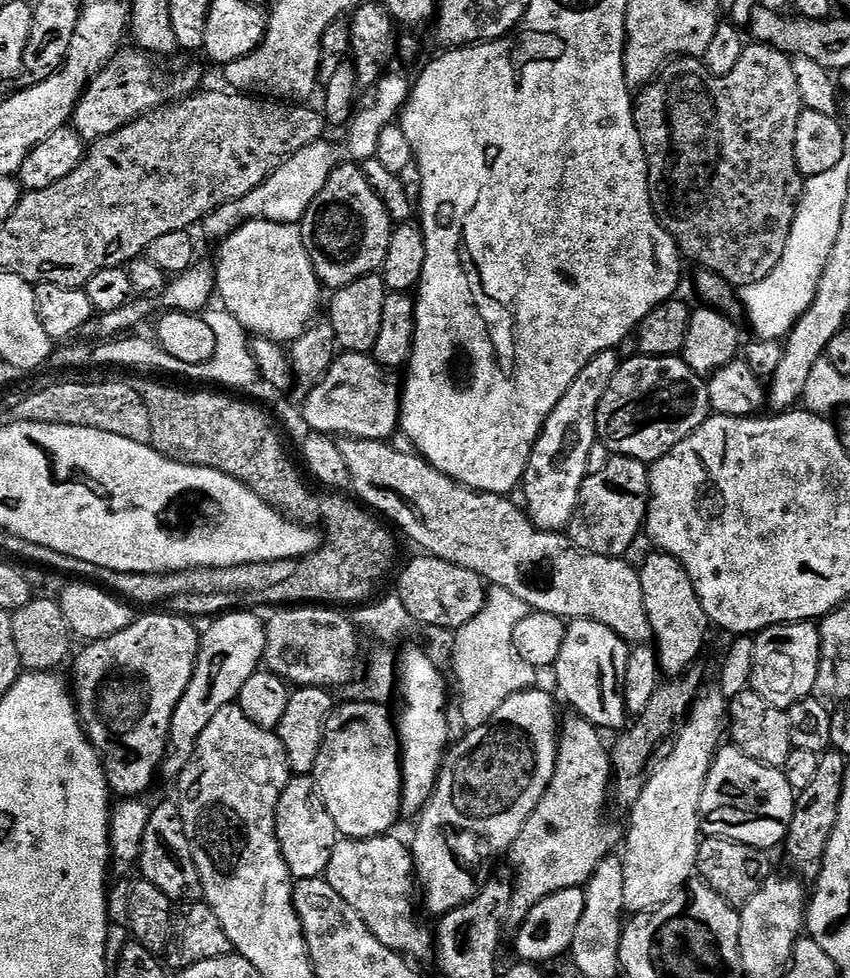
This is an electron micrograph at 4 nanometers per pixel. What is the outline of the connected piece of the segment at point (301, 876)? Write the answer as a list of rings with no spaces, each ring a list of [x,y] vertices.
[[[293,775],[286,790],[282,790],[276,807],[276,837],[293,881],[315,880],[327,873],[330,854],[336,845],[338,833],[334,818],[326,814],[326,806],[311,775]]]

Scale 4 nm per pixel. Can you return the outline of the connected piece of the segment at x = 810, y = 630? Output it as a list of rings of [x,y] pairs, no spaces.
[[[815,623],[779,624],[755,633],[751,691],[762,694],[770,706],[787,709],[816,691],[820,669],[820,630]]]

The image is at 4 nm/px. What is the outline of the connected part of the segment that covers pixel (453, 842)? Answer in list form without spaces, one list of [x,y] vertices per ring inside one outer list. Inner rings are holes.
[[[529,690],[519,692],[510,698],[506,698],[506,702],[502,702],[502,706],[498,706],[498,710],[494,714],[494,718],[490,718],[490,722],[486,722],[486,726],[478,726],[477,728],[467,729],[463,734],[464,737],[460,741],[453,743],[449,747],[445,757],[444,765],[440,767],[440,776],[436,779],[434,786],[434,794],[426,802],[426,806],[420,811],[416,824],[416,837],[410,840],[412,849],[412,866],[414,869],[414,880],[424,891],[424,904],[428,907],[428,912],[433,918],[439,918],[446,915],[450,910],[458,910],[458,906],[462,906],[466,902],[470,902],[479,894],[481,888],[488,883],[492,872],[492,859],[500,856],[511,849],[512,844],[518,838],[518,834],[522,832],[522,826],[530,818],[530,814],[534,814],[534,810],[538,806],[538,802],[542,802],[542,794],[546,794],[546,790],[550,786],[550,778],[554,776],[556,769],[556,746],[558,743],[558,716],[556,720],[556,704],[552,701],[552,696],[548,692],[536,692],[537,690]]]

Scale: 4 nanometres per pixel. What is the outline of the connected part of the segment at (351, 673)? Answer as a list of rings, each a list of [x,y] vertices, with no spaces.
[[[288,606],[271,621],[267,621],[266,650],[263,663],[267,671],[281,676],[289,685],[301,688],[343,689],[357,675],[360,660],[360,636],[357,625],[332,606]]]

